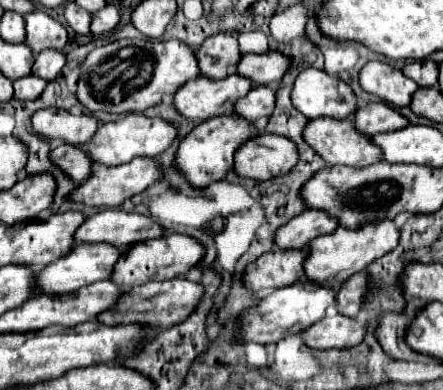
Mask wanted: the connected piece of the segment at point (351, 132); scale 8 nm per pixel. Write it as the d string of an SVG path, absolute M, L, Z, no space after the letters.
M321 116L321 118L309 120L303 136L305 136L307 144L311 144L315 148L315 152L331 166L345 164L345 166L353 166L353 168L365 168L365 166L371 166L383 158L383 150L379 150L379 146L375 146L371 142L371 138L367 138L365 134L359 134L355 130L353 120L349 120L349 118L335 120L335 118Z

